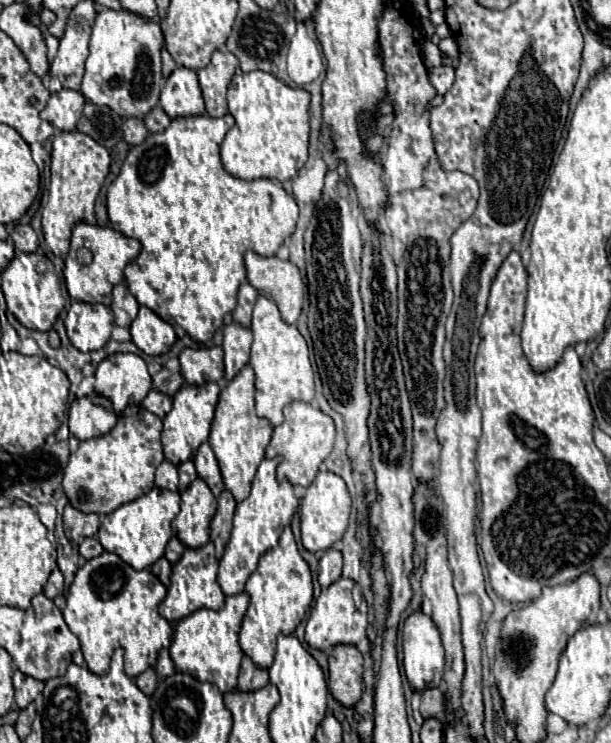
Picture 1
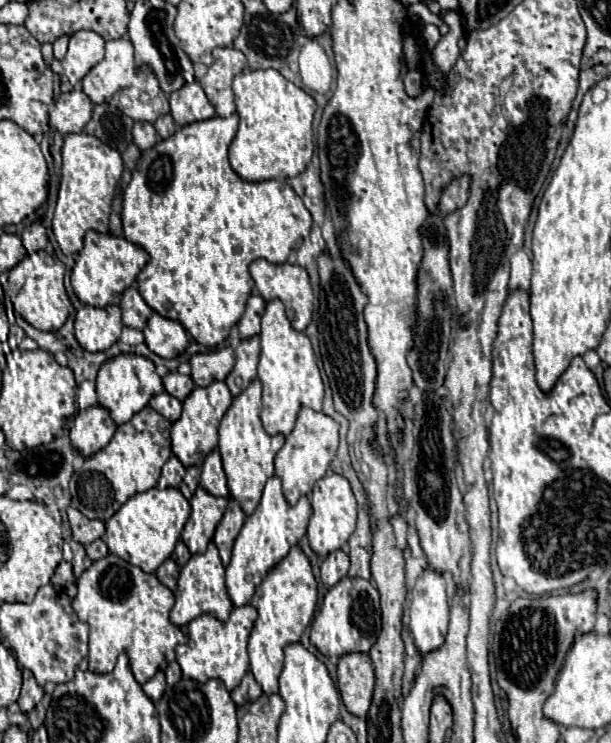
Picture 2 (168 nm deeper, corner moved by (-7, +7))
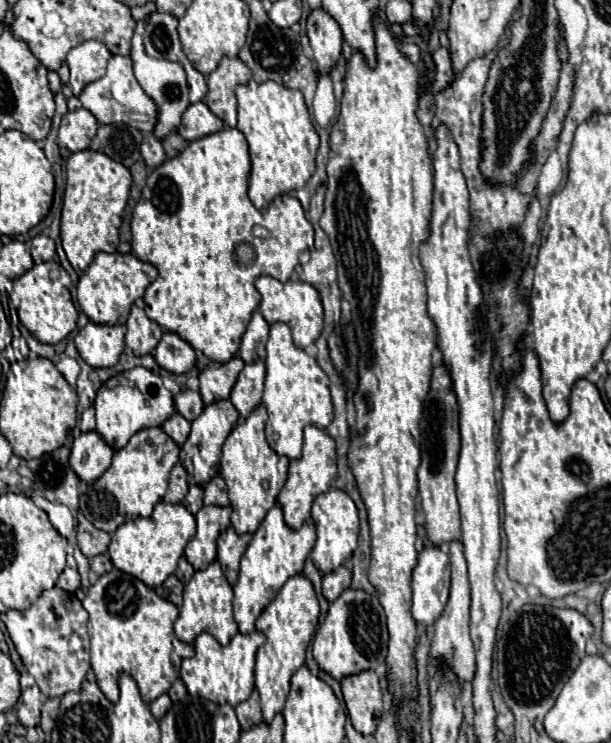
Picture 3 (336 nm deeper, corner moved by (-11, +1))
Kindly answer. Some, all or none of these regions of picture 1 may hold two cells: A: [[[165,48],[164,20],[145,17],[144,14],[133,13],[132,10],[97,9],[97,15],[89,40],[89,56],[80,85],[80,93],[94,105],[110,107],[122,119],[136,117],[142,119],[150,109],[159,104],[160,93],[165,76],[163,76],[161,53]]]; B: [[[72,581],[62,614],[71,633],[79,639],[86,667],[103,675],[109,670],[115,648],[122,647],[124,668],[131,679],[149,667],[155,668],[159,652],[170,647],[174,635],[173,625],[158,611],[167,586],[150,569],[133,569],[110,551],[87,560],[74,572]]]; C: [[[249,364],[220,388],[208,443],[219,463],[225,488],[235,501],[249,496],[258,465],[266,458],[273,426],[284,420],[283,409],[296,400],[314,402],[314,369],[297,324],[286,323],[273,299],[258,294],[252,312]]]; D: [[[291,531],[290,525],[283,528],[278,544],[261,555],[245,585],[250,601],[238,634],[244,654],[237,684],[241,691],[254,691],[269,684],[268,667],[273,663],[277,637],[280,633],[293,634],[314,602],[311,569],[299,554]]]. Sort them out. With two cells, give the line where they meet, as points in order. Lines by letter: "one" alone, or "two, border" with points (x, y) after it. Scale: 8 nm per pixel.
A: one
B: one
C: two, border (249, 363), (254, 377), (253, 398), (255, 413), (264, 417), (272, 426)
D: two, border (244, 655), (246, 654), (257, 665), (267, 668)

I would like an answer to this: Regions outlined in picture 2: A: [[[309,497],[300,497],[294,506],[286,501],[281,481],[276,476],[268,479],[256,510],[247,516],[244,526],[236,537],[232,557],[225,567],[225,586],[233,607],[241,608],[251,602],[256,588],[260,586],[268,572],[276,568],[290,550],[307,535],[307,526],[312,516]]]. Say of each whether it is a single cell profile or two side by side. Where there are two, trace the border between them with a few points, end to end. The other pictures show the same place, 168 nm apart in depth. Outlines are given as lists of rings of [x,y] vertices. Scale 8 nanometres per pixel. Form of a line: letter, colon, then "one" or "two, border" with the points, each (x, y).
A: one

